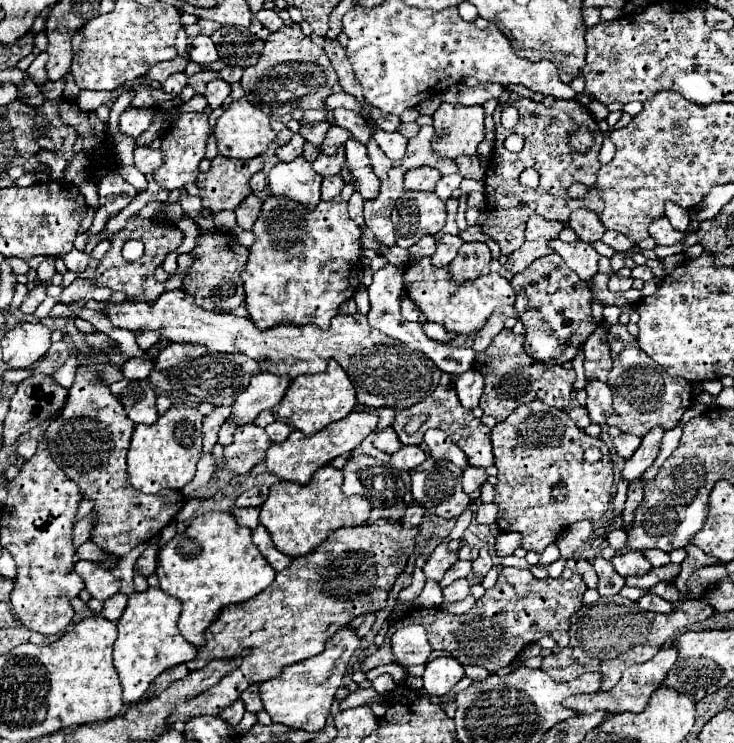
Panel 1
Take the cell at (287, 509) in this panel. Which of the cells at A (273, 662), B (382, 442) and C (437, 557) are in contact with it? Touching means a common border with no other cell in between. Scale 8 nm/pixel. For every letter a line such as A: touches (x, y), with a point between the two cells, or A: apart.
A: touches (328, 537)
B: apart
C: apart

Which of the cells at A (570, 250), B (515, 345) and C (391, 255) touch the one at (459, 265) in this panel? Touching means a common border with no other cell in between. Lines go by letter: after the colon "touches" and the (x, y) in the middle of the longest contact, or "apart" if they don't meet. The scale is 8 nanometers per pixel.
A: apart
B: apart
C: apart

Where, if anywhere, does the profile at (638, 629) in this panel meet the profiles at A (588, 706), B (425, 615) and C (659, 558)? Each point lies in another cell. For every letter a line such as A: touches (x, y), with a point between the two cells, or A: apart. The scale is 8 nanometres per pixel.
A: touches (633, 665)
B: touches (568, 637)
C: apart

